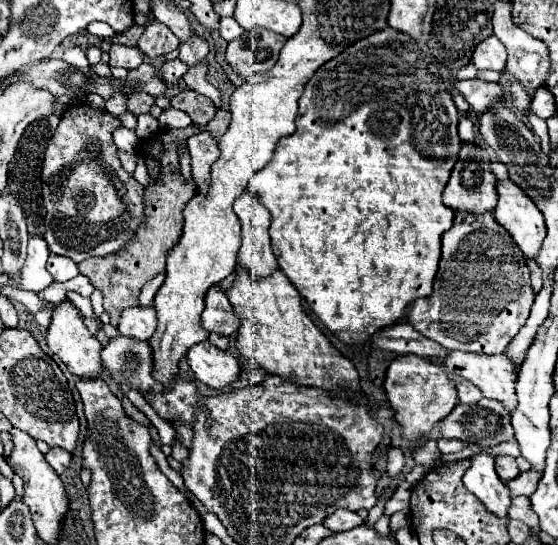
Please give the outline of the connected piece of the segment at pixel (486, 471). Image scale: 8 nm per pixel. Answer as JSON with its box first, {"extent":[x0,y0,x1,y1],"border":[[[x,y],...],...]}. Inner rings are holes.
{"extent":[463,454,511,516],"border":[[[477,454],[471,458],[471,468],[463,476],[463,484],[469,492],[473,492],[489,512],[495,516],[507,516],[507,508],[511,504],[509,488],[499,480],[493,458],[487,454]]]}

